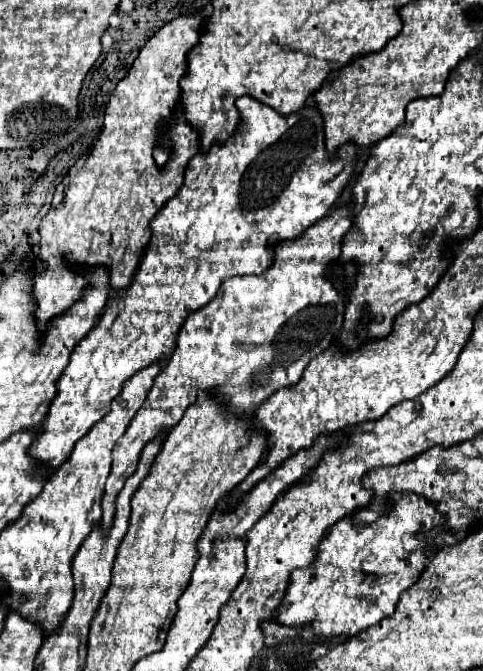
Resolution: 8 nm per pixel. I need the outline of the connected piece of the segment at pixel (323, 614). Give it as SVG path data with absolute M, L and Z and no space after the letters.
M412 493L394 495L394 509L374 525L354 527L350 515L338 521L322 541L314 563L290 575L290 587L274 621L282 625L310 625L320 643L334 635L356 635L394 613L402 591L412 587L424 569L426 543L416 539L418 531L428 531L442 523L434 505Z

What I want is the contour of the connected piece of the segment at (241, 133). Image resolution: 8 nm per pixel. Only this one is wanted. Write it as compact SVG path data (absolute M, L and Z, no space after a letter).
M238 97L236 101L236 107L238 107L238 113L240 113L240 123L238 123L238 129L222 143L216 141L216 145L212 145L208 151L202 151L198 155L194 155L188 165L186 165L186 173L184 173L184 183L180 187L180 191L156 213L156 217L150 221L150 231L152 231L152 237L150 237L150 243L146 245L142 257L140 257L140 263L138 263L138 269L132 277L132 283L130 287L126 289L118 289L116 293L112 293L112 297L108 299L106 303L106 309L98 321L98 325L74 347L74 353L70 357L70 363L68 367L64 369L60 381L58 381L58 393L50 405L50 411L48 411L48 417L44 419L42 423L42 431L38 435L38 439L34 441L34 445L30 447L30 455L34 459L38 459L40 463L44 463L46 467L50 469L56 469L60 467L68 455L72 453L74 449L74 443L84 437L90 427L100 421L104 415L110 413L110 403L112 399L122 391L122 385L126 379L130 379L134 373L138 373L140 369L152 365L154 361L164 361L172 355L172 349L176 345L176 335L184 323L184 319L188 317L190 311L196 311L200 307L204 307L208 301L214 299L218 287L222 285L224 279L228 277L236 277L236 275L258 275L262 273L270 263L272 263L272 257L274 257L274 247L276 243L284 241L284 239L296 239L304 229L308 229L312 223L316 223L318 219L322 219L330 207L336 203L336 199L340 197L342 189L346 187L346 183L350 181L354 169L356 169L356 145L352 143L344 143L340 145L334 153L328 153L326 149L326 143L324 143L324 117L322 113L316 109L314 103L306 103L300 111L296 113L290 113L290 115L282 115L282 113L276 113L270 105L264 105L262 101L254 99L254 97Z

